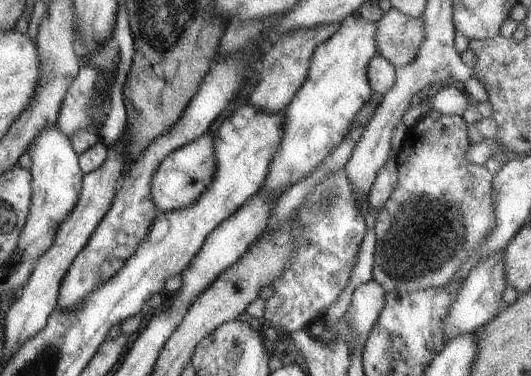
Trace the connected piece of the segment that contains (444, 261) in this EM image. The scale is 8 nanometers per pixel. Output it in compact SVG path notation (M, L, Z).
M430 112L418 123L409 129L403 138L401 148L395 158L397 161L398 181L395 190L388 198L388 201L377 211L375 221L376 249L373 279L376 280L386 292L400 290L411 292L426 288L444 286L453 276L453 273L465 262L465 259L472 254L477 247L489 236L495 226L495 211L492 205L492 182L493 175L486 168L485 164L473 164L467 160L468 148L473 144L468 138L468 122L458 114L446 115L438 112Z

